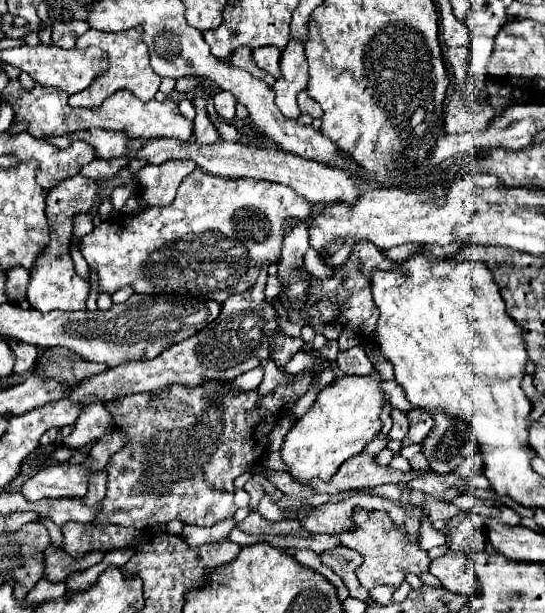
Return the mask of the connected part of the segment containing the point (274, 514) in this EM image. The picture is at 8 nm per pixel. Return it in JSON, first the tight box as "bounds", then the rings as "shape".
{"bounds":[259,497,285,521],"shape":[[[263,497],[263,499],[261,499],[261,503],[259,503],[259,513],[261,513],[265,519],[269,519],[269,521],[281,521],[281,519],[285,517],[285,515],[281,513],[279,505],[273,503],[269,497]]]}

